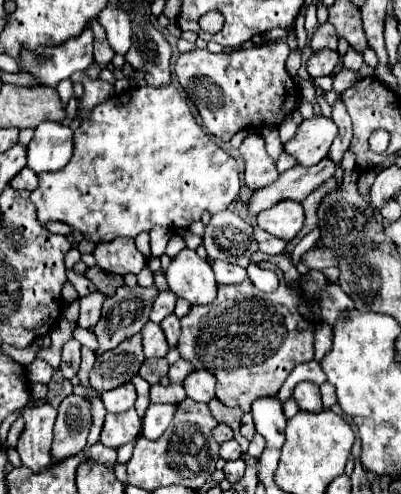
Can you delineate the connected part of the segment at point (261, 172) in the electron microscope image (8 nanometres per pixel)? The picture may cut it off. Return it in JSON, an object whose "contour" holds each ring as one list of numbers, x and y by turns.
{"contour":[[250,134,240,146,240,154,246,162,246,186,250,190,264,188,272,184,278,178,276,164,268,160,268,154,264,150,264,138,260,134]]}

